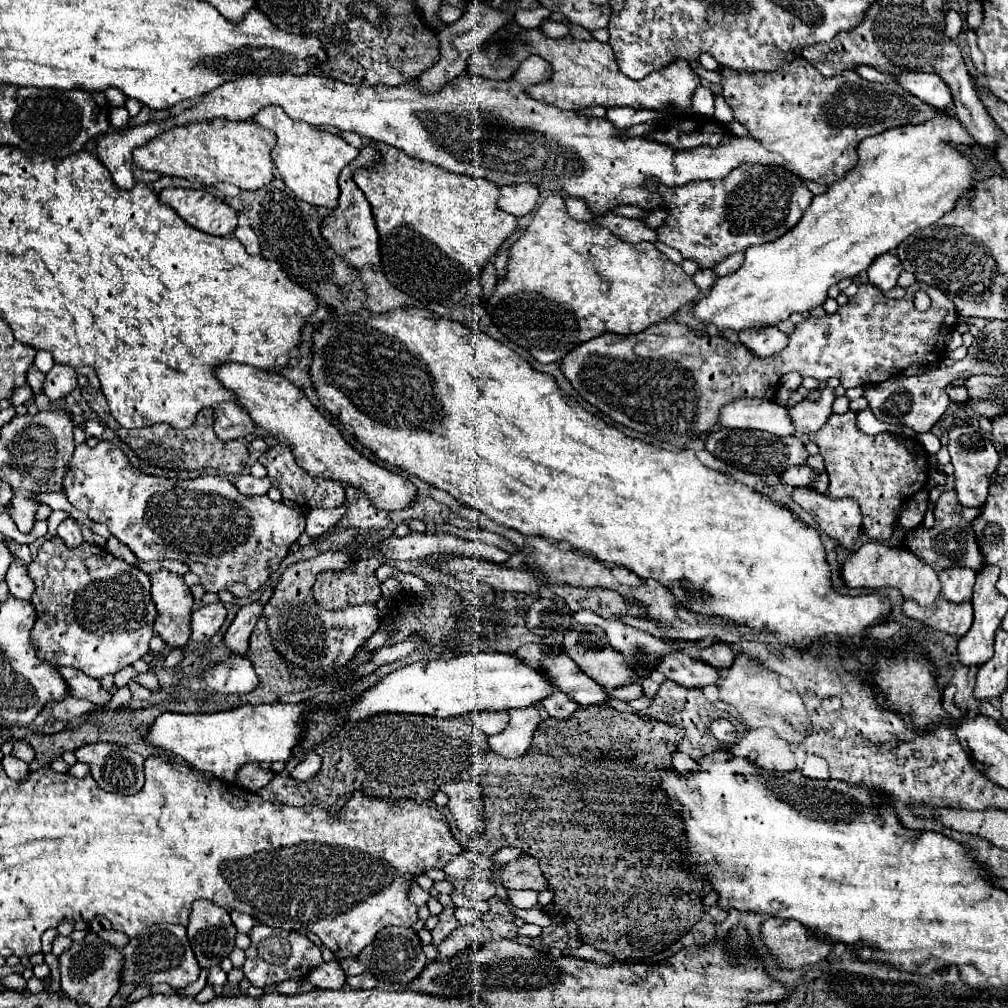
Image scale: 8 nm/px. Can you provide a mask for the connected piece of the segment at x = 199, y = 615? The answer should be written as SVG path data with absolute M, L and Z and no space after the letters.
M221 602L201 606L193 612L193 622L191 622L191 640L195 642L207 642L225 622L225 606Z

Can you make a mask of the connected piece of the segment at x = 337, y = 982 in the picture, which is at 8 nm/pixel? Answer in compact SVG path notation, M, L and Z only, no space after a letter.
M337 962L319 964L319 968L313 968L307 978L315 988L321 988L321 990L325 990L325 988L341 990L345 986L345 972L341 970L341 966Z

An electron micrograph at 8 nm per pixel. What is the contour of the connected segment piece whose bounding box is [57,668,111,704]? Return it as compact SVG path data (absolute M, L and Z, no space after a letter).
M57 668L57 670L67 684L69 696L89 700L93 704L107 704L111 700L111 694L99 686L99 680L89 678L87 674L73 668Z

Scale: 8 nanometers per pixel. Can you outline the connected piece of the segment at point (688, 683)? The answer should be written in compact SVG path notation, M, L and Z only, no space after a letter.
M671 652L659 660L657 670L665 674L669 680L677 682L685 688L703 688L709 684L717 684L719 670L695 660L683 652Z

